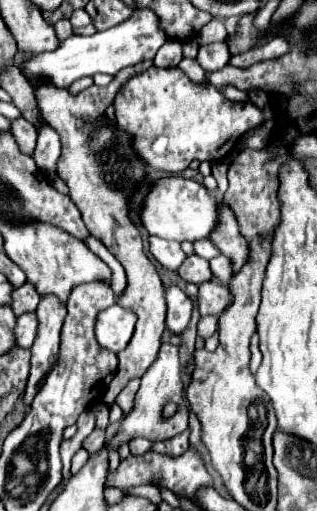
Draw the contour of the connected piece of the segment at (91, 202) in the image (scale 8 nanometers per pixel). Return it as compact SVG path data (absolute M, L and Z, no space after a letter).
M143 61L139 65L127 67L119 71L107 87L91 85L79 95L71 95L69 89L51 89L51 85L41 85L39 89L33 89L33 93L39 93L37 103L41 117L47 121L47 125L51 125L59 133L63 141L63 153L57 163L57 175L67 183L69 197L81 211L81 217L89 233L97 237L109 249L109 253L117 257L117 261L125 267L127 273L127 289L123 291L117 303L121 307L131 309L137 315L137 325L127 349L123 349L117 355L119 357L117 375L113 377L113 381L103 394L102 401L109 406L115 402L117 395L131 379L141 379L143 373L155 363L155 357L161 347L161 337L167 327L165 327L165 297L161 279L155 271L155 265L143 253L143 241L137 227L127 217L127 197L131 195L139 179L143 179L145 165L131 149L131 139L127 133L107 125L95 131L93 121L97 119L97 115L103 117L105 109L115 99L115 93L131 77L147 71L151 65L153 61Z

